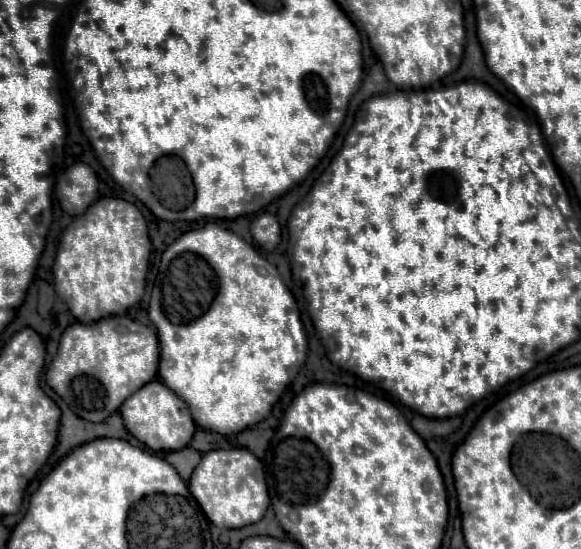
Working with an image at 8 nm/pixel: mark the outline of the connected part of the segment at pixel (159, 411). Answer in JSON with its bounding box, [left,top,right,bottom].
[119,379,195,451]

